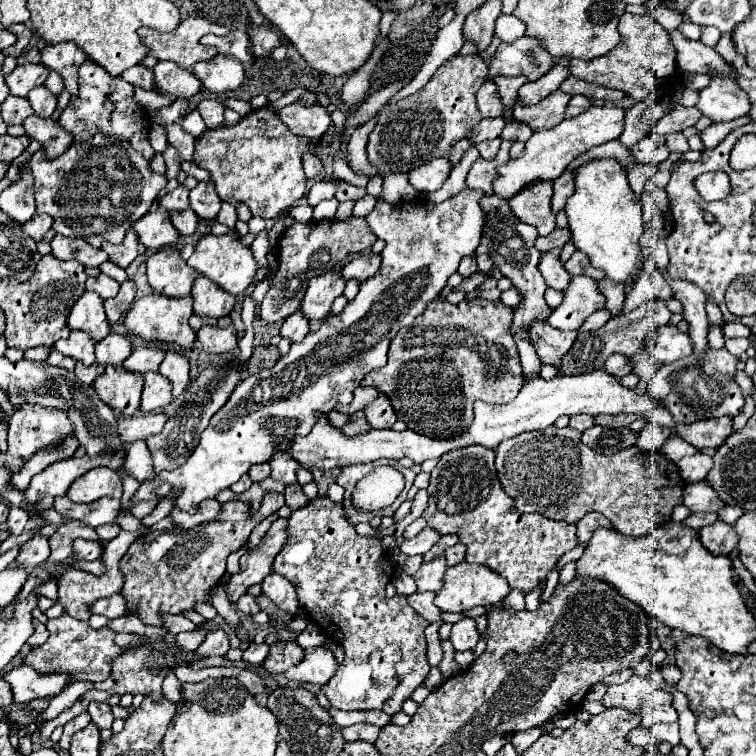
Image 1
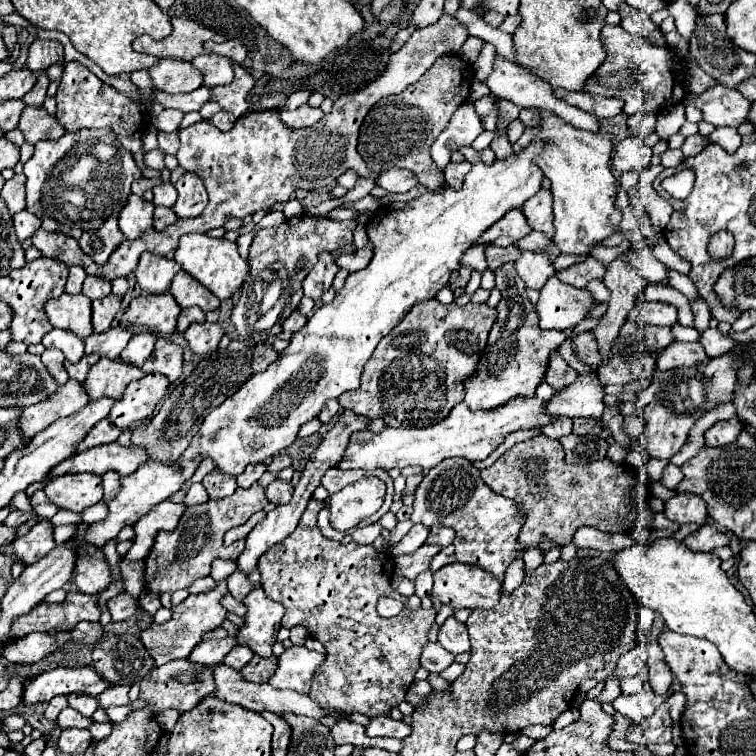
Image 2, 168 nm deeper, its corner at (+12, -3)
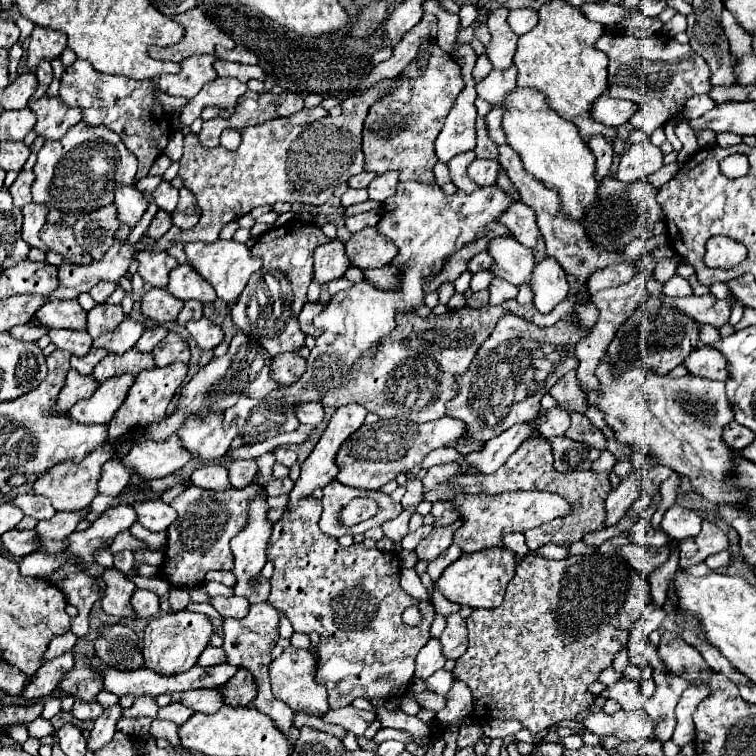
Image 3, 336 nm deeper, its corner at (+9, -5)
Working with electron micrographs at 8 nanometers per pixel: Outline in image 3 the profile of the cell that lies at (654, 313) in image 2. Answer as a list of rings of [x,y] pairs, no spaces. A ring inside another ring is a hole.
[[[663,294],[663,304],[689,316],[697,324],[713,324],[713,326],[723,326],[729,320],[731,308],[727,302],[717,300],[713,294],[707,296],[687,296],[687,298],[671,298]]]

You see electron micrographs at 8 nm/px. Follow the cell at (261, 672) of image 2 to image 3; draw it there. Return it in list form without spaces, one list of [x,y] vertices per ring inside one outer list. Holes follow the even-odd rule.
[[[239,668],[237,674],[223,686],[229,706],[247,706],[257,696],[255,678],[247,668]]]

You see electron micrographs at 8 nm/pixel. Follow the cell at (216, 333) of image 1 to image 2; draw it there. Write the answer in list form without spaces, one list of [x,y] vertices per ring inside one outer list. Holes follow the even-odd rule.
[[[190,324],[190,328],[184,332],[184,338],[190,346],[190,350],[198,356],[218,350],[218,342],[224,336],[224,330],[220,324]]]

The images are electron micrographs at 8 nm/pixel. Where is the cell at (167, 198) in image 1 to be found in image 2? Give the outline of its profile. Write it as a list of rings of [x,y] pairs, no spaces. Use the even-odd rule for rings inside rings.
[[[166,180],[166,182],[162,182],[160,186],[154,188],[154,204],[156,206],[172,208],[174,202],[176,202],[176,196],[178,196],[178,192],[176,192],[176,188],[170,180]]]

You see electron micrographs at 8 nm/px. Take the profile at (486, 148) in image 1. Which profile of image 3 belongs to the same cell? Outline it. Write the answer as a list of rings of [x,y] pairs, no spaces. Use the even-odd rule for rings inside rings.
[[[475,158],[469,164],[469,178],[475,184],[481,186],[491,186],[497,180],[497,170],[499,170],[499,162],[497,160],[485,160],[485,158]]]

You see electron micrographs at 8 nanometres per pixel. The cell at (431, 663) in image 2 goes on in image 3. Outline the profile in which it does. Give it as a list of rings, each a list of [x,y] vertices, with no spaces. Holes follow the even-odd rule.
[[[431,638],[417,656],[417,670],[415,676],[427,680],[431,674],[441,670],[445,664],[445,656],[441,654],[441,642],[437,638]]]

